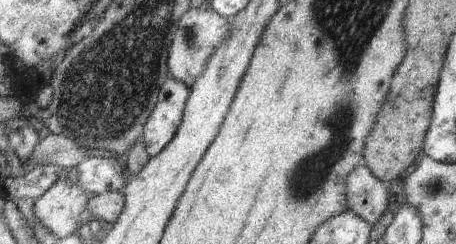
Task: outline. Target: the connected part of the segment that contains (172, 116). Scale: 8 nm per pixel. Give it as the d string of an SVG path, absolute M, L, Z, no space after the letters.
M173 77L166 80L143 133L142 141L151 158L169 146L178 133L189 96L190 88L185 83Z

